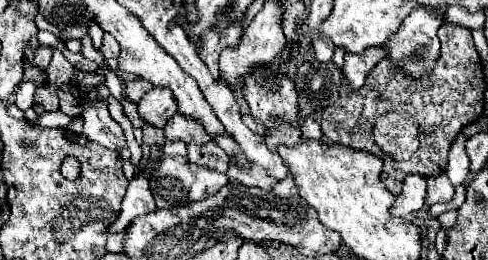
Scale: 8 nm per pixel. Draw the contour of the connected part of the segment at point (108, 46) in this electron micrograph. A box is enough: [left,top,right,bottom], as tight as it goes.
[99,32,119,70]

